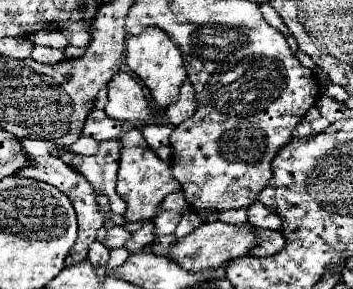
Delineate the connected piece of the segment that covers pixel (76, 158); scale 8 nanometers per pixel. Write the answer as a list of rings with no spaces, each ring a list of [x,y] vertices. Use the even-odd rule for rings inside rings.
[[[118,139],[100,143],[98,153],[92,155],[92,157],[76,155],[72,151],[64,151],[64,153],[56,153],[56,155],[60,155],[68,165],[78,169],[92,183],[96,193],[108,195],[112,213],[124,217],[126,203],[114,191],[116,171],[118,171],[118,157],[120,157],[120,141]]]

